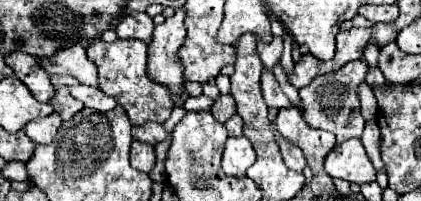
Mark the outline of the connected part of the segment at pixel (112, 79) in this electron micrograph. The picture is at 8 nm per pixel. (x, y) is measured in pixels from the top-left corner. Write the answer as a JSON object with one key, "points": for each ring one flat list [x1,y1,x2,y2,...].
{"points":[[97,37,87,47,89,59,99,69,99,89,103,89,107,95,113,95,119,105,125,109,133,125,141,125,145,121,157,121,163,123,169,119,173,101,169,99,167,87,161,87,159,83,153,83,147,77,147,45,137,39,117,39,115,43,105,43,101,37]]}

